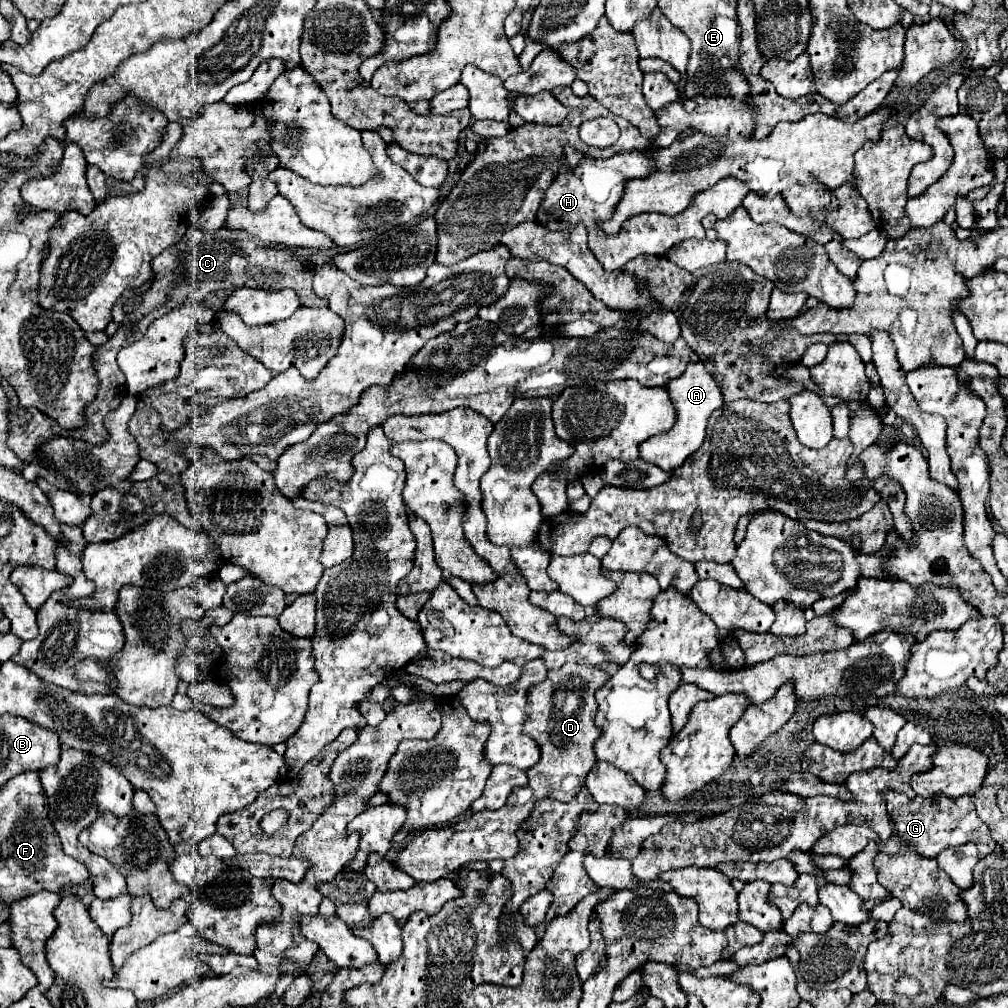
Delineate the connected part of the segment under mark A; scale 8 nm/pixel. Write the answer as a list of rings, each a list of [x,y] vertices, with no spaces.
[[[701,363],[689,365],[685,369],[685,373],[673,381],[667,383],[667,393],[671,397],[671,403],[675,407],[677,413],[677,421],[673,425],[671,431],[667,433],[659,433],[655,437],[645,439],[639,445],[639,457],[647,463],[653,463],[657,467],[661,467],[663,471],[673,471],[677,469],[693,451],[697,451],[703,445],[705,439],[705,427],[707,427],[707,419],[709,415],[723,407],[723,395],[719,385],[713,381],[713,377],[703,369]]]

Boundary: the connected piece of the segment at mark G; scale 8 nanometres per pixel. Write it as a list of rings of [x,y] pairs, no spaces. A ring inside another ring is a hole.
[[[885,793],[887,799],[887,811],[895,821],[895,829],[891,833],[891,839],[887,845],[883,845],[883,853],[899,853],[903,849],[915,849],[923,857],[937,857],[947,847],[957,847],[967,841],[973,841],[981,853],[981,857],[995,851],[995,841],[983,821],[979,821],[975,813],[975,805],[969,795],[963,795],[959,799],[935,795],[935,797],[915,797],[909,801],[905,793]]]

